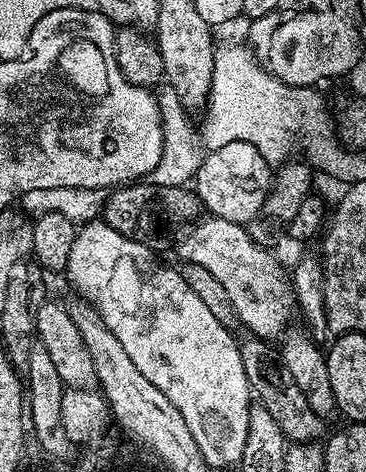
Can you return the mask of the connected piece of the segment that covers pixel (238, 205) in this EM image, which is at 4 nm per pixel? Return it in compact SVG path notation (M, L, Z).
M225 143L225 147L210 150L198 162L193 180L193 192L199 197L199 204L210 216L229 219L229 223L246 226L247 222L261 211L267 192L271 189L272 166L249 143Z

